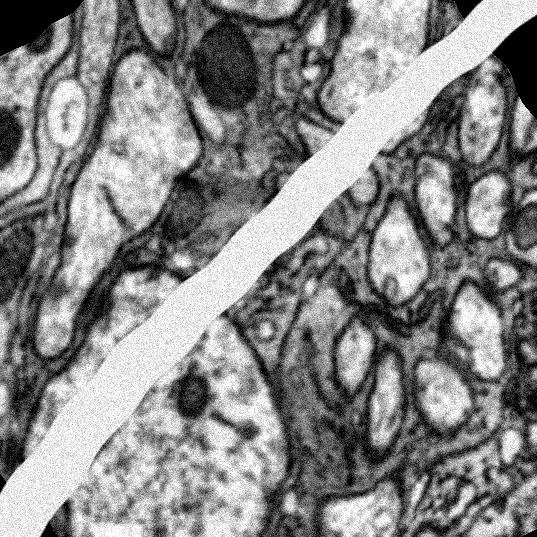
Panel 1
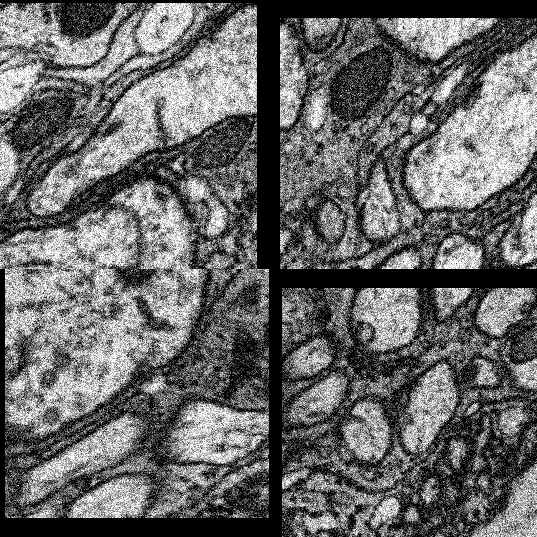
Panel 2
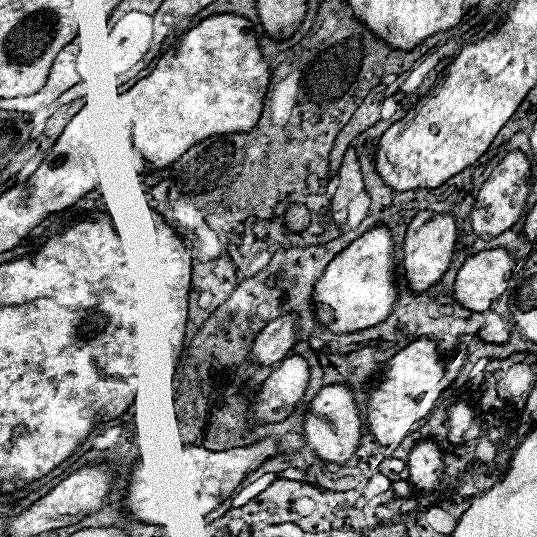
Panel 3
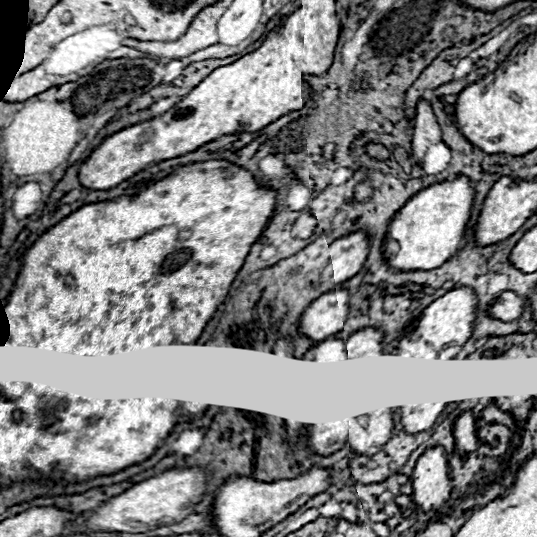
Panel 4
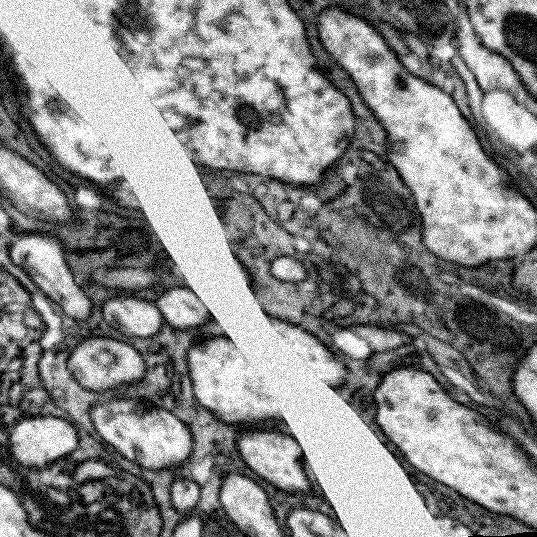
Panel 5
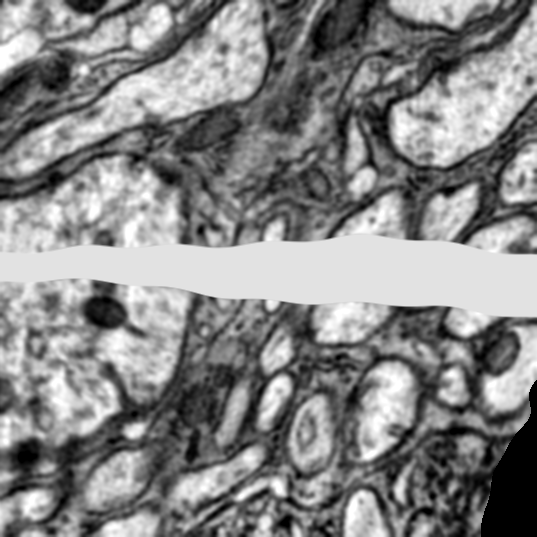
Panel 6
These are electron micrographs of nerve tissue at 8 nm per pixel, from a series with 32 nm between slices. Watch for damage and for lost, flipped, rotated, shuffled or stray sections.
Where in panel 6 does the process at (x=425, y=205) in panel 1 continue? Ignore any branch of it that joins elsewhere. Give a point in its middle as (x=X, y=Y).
(x=451, y=210)

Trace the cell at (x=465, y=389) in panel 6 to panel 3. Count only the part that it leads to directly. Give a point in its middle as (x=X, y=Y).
(x=493, y=327)

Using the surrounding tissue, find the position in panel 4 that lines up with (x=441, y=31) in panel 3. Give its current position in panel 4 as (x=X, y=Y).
(x=528, y=0)

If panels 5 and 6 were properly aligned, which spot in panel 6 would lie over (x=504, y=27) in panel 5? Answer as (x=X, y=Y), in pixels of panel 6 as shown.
(x=75, y=11)

